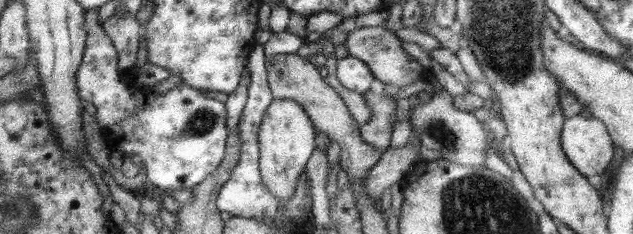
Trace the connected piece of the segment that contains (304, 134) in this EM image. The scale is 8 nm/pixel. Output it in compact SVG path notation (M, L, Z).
M272 99L267 106L259 126L259 173L262 174L262 182L266 190L269 190L279 201L289 201L293 196L294 189L298 187L299 175L303 173L303 165L311 151L315 149L313 143L313 127L307 119L305 110L292 99Z

